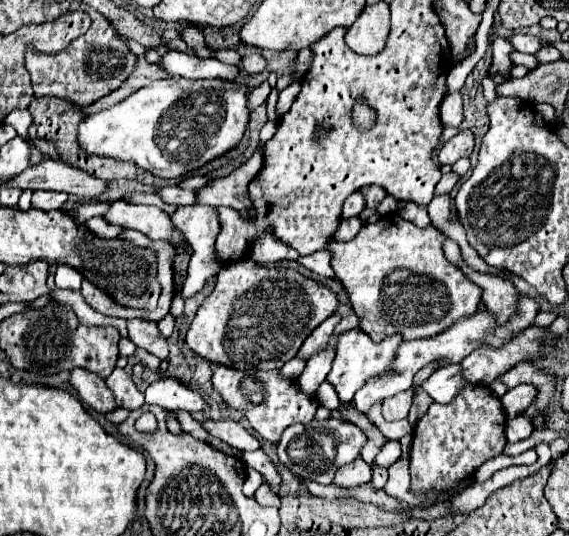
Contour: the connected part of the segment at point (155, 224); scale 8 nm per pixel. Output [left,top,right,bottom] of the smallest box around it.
[104,201,192,293]

